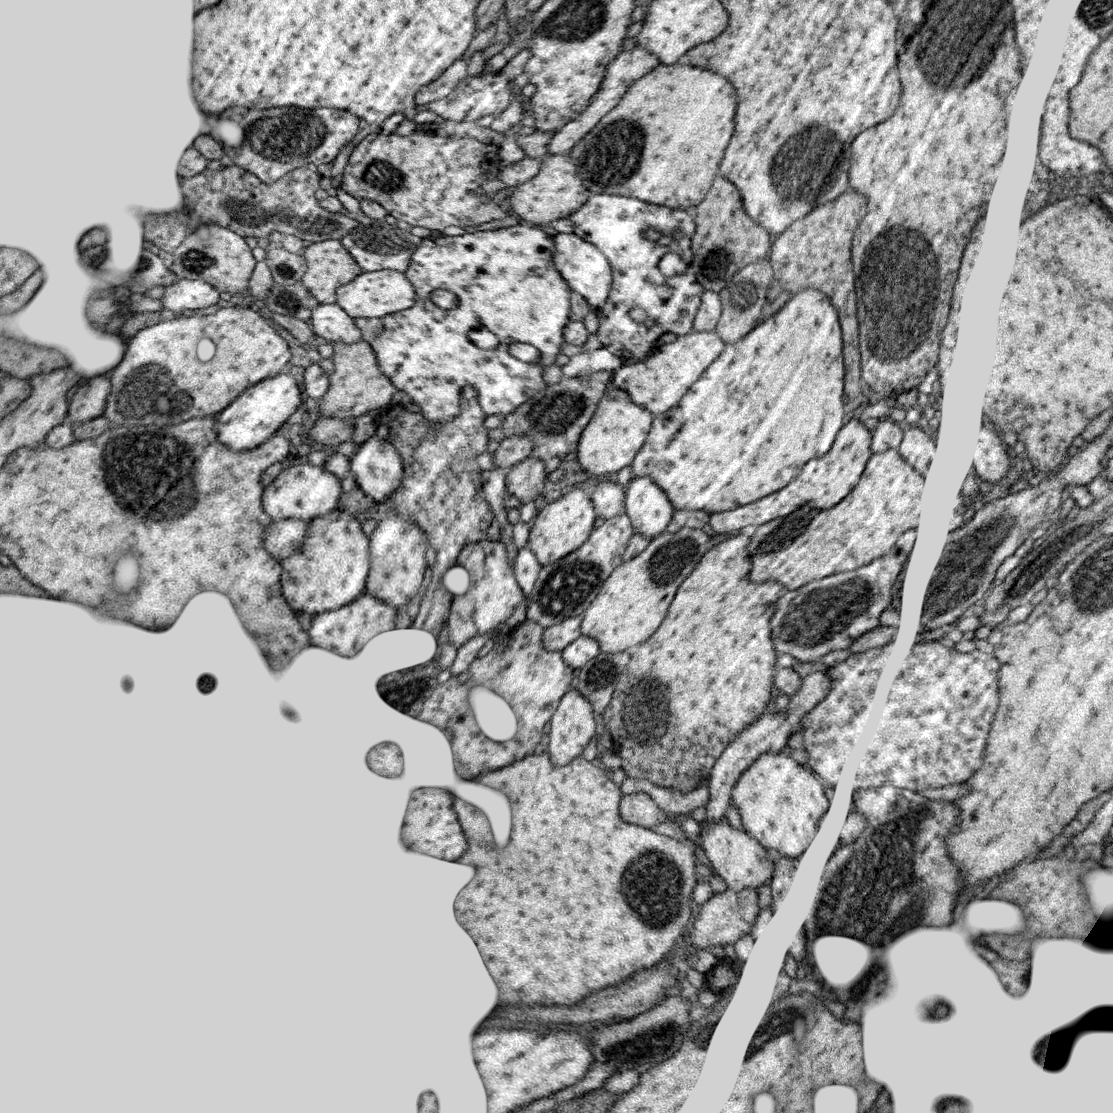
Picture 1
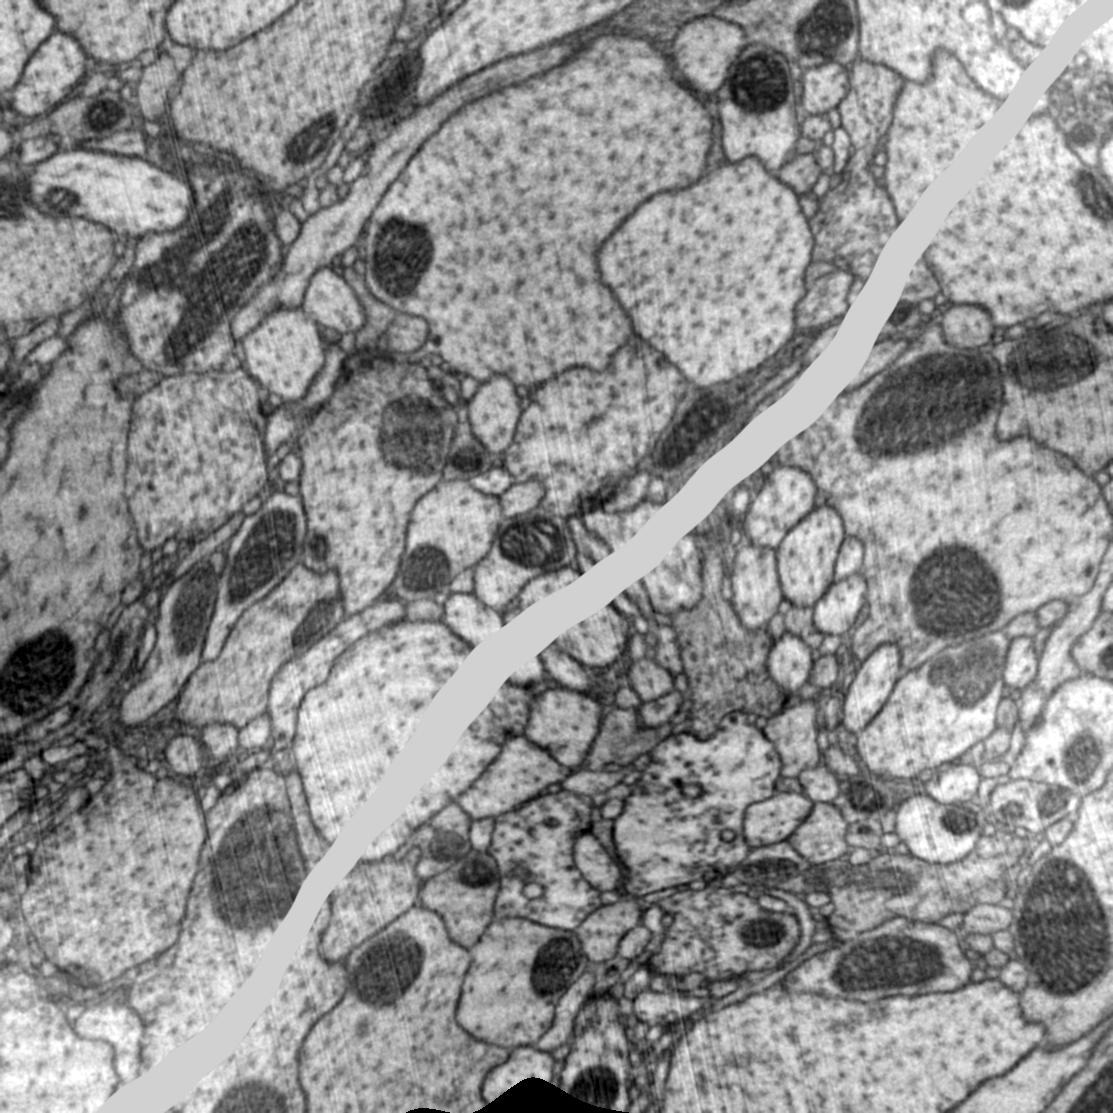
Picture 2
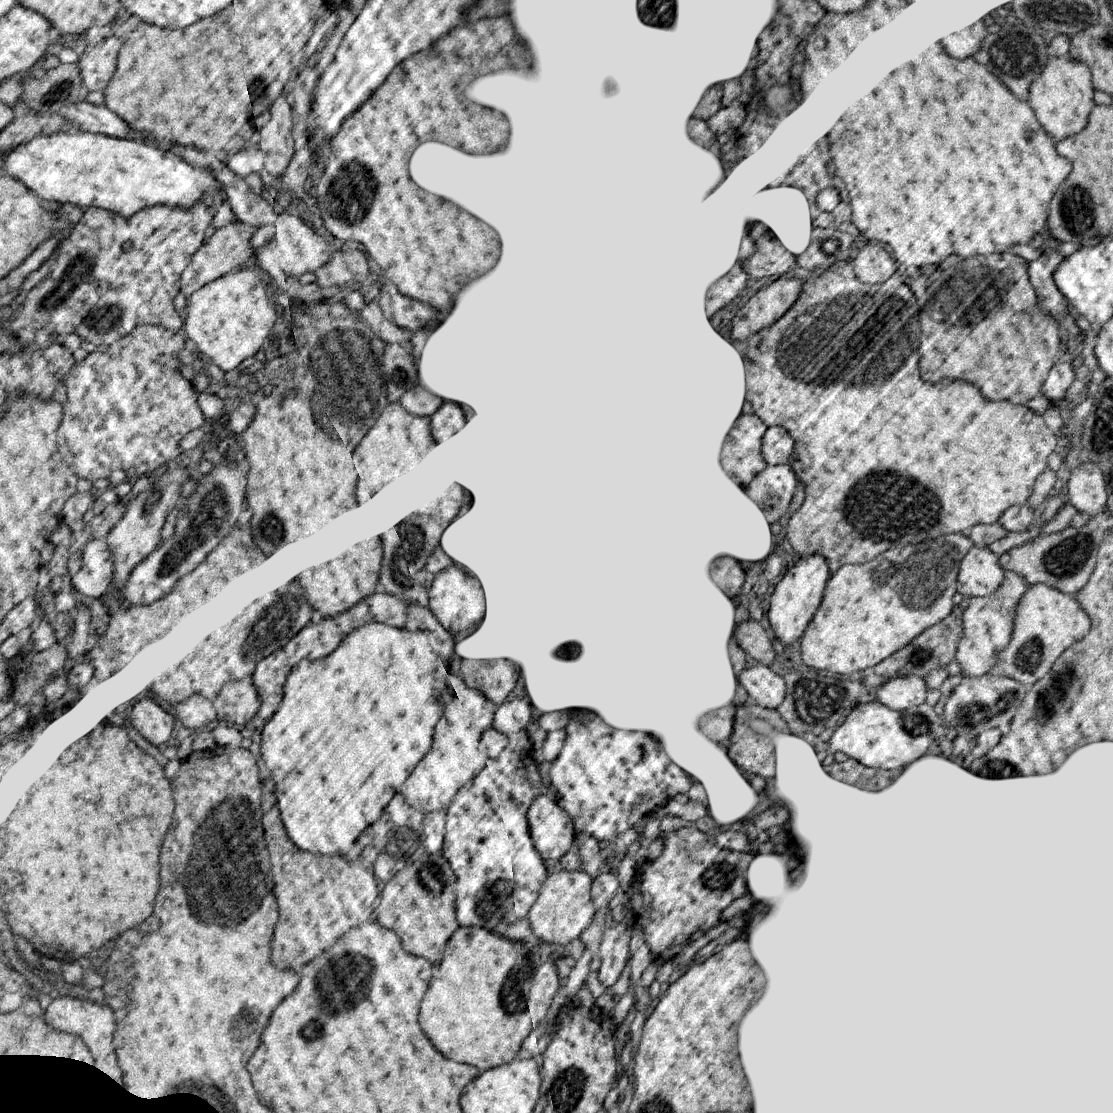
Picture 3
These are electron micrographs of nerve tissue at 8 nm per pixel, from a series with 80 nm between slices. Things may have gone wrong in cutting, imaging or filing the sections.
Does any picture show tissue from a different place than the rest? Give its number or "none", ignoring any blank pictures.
none

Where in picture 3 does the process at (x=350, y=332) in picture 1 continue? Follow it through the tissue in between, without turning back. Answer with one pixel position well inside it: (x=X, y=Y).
(x=765, y=688)

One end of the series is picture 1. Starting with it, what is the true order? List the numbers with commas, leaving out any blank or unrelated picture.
1, 2, 3

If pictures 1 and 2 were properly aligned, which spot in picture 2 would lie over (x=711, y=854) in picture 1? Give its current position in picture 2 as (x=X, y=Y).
(x=344, y=292)

